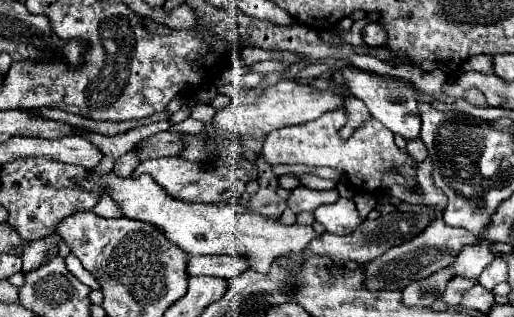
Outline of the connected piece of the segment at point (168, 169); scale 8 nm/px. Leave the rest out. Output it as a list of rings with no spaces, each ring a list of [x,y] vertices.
[[[172,156],[172,158],[142,160],[132,176],[140,176],[140,174],[150,174],[156,184],[164,186],[170,198],[182,202],[218,202],[228,198],[240,198],[246,182],[256,178],[258,170],[246,156],[236,166],[228,166],[228,170],[200,170],[200,166],[192,166],[192,162],[184,162],[182,158]]]

